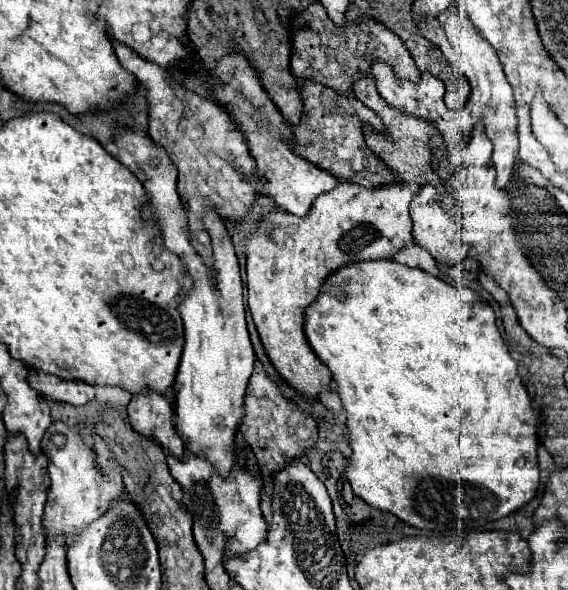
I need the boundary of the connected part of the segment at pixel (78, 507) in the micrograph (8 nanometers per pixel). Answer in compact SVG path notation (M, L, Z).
M55 421L47 429L41 441L41 449L49 459L49 477L51 477L51 487L49 487L45 517L43 517L45 537L53 539L61 535L65 537L67 545L71 545L73 539L87 525L97 521L111 507L111 503L123 493L123 481L117 471L105 477L95 463L93 451L83 443L79 431L73 431L61 421Z

